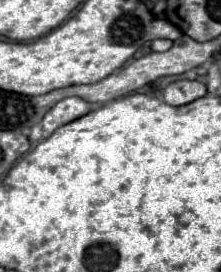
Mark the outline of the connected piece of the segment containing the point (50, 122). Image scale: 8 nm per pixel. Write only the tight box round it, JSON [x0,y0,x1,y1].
[30,98,92,142]

